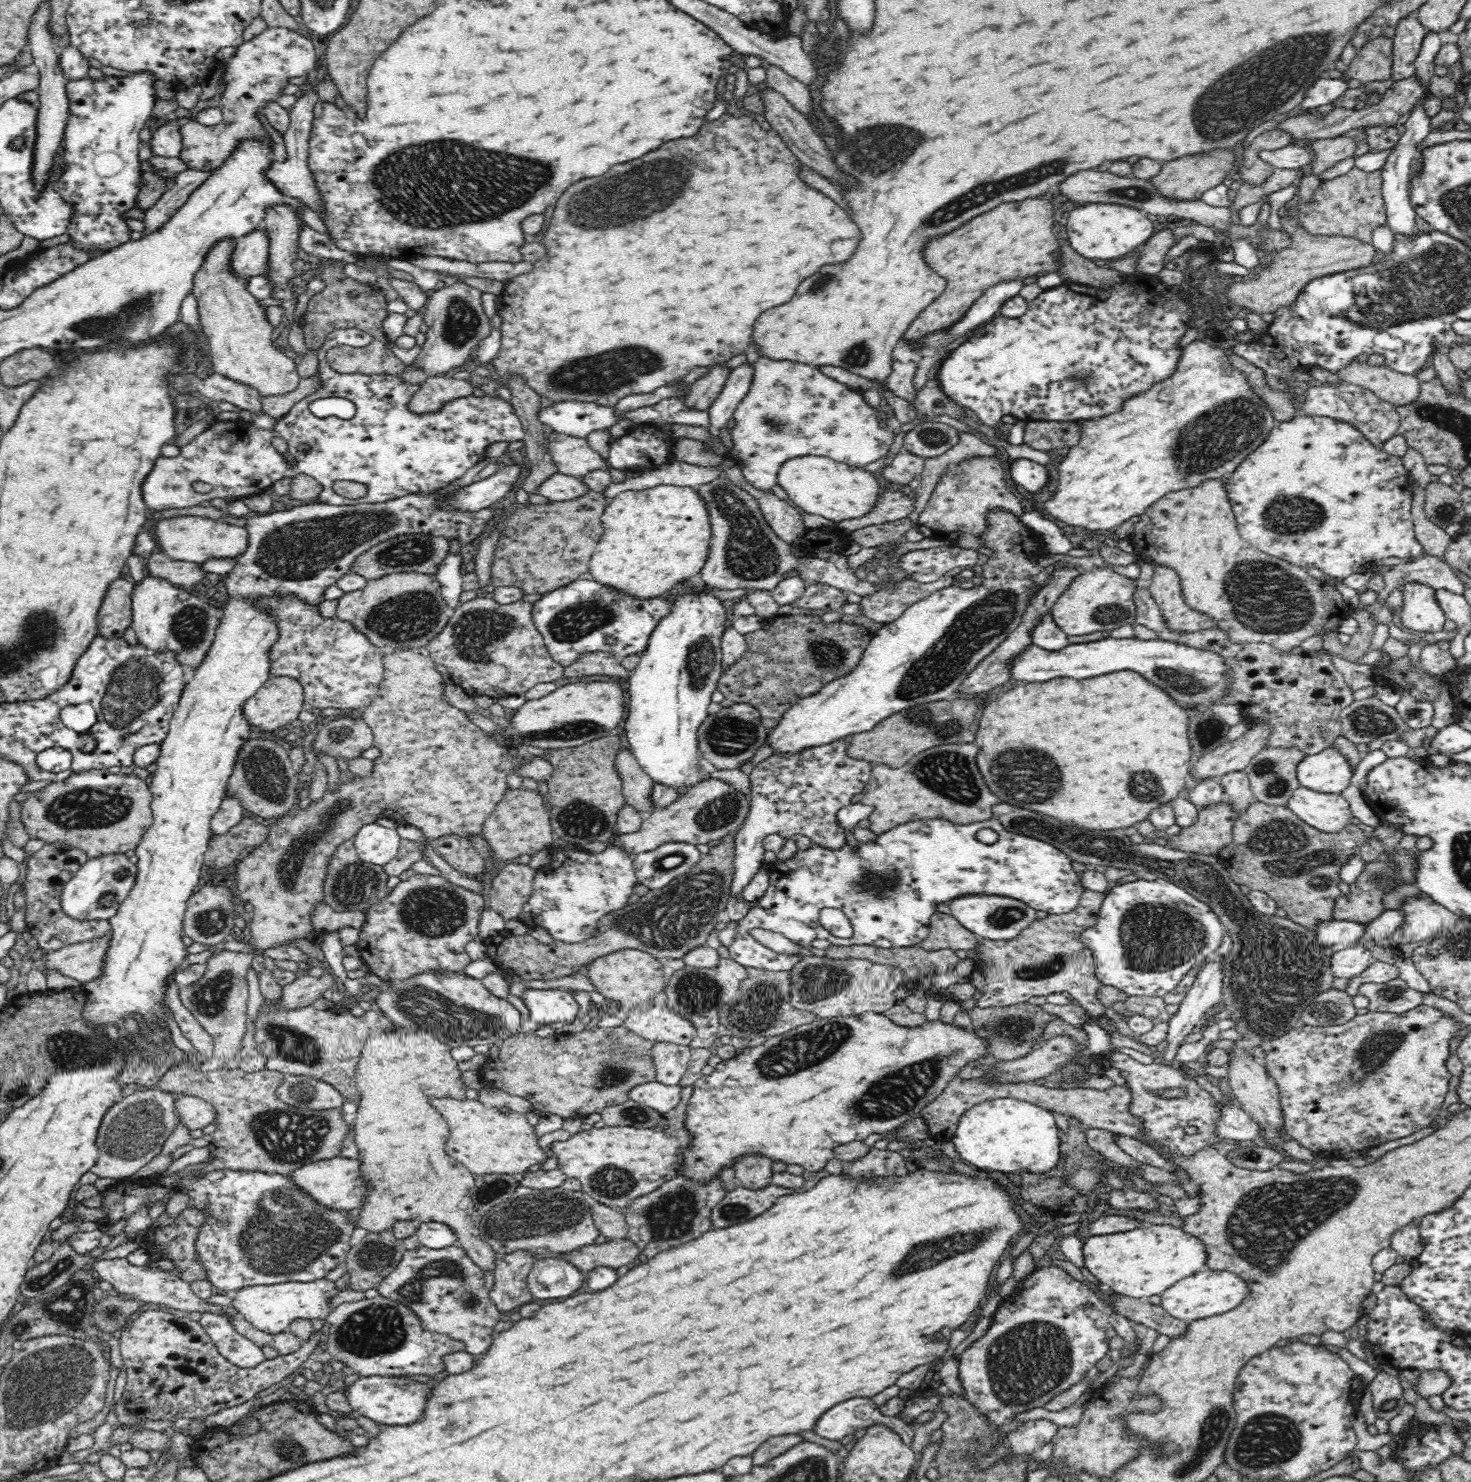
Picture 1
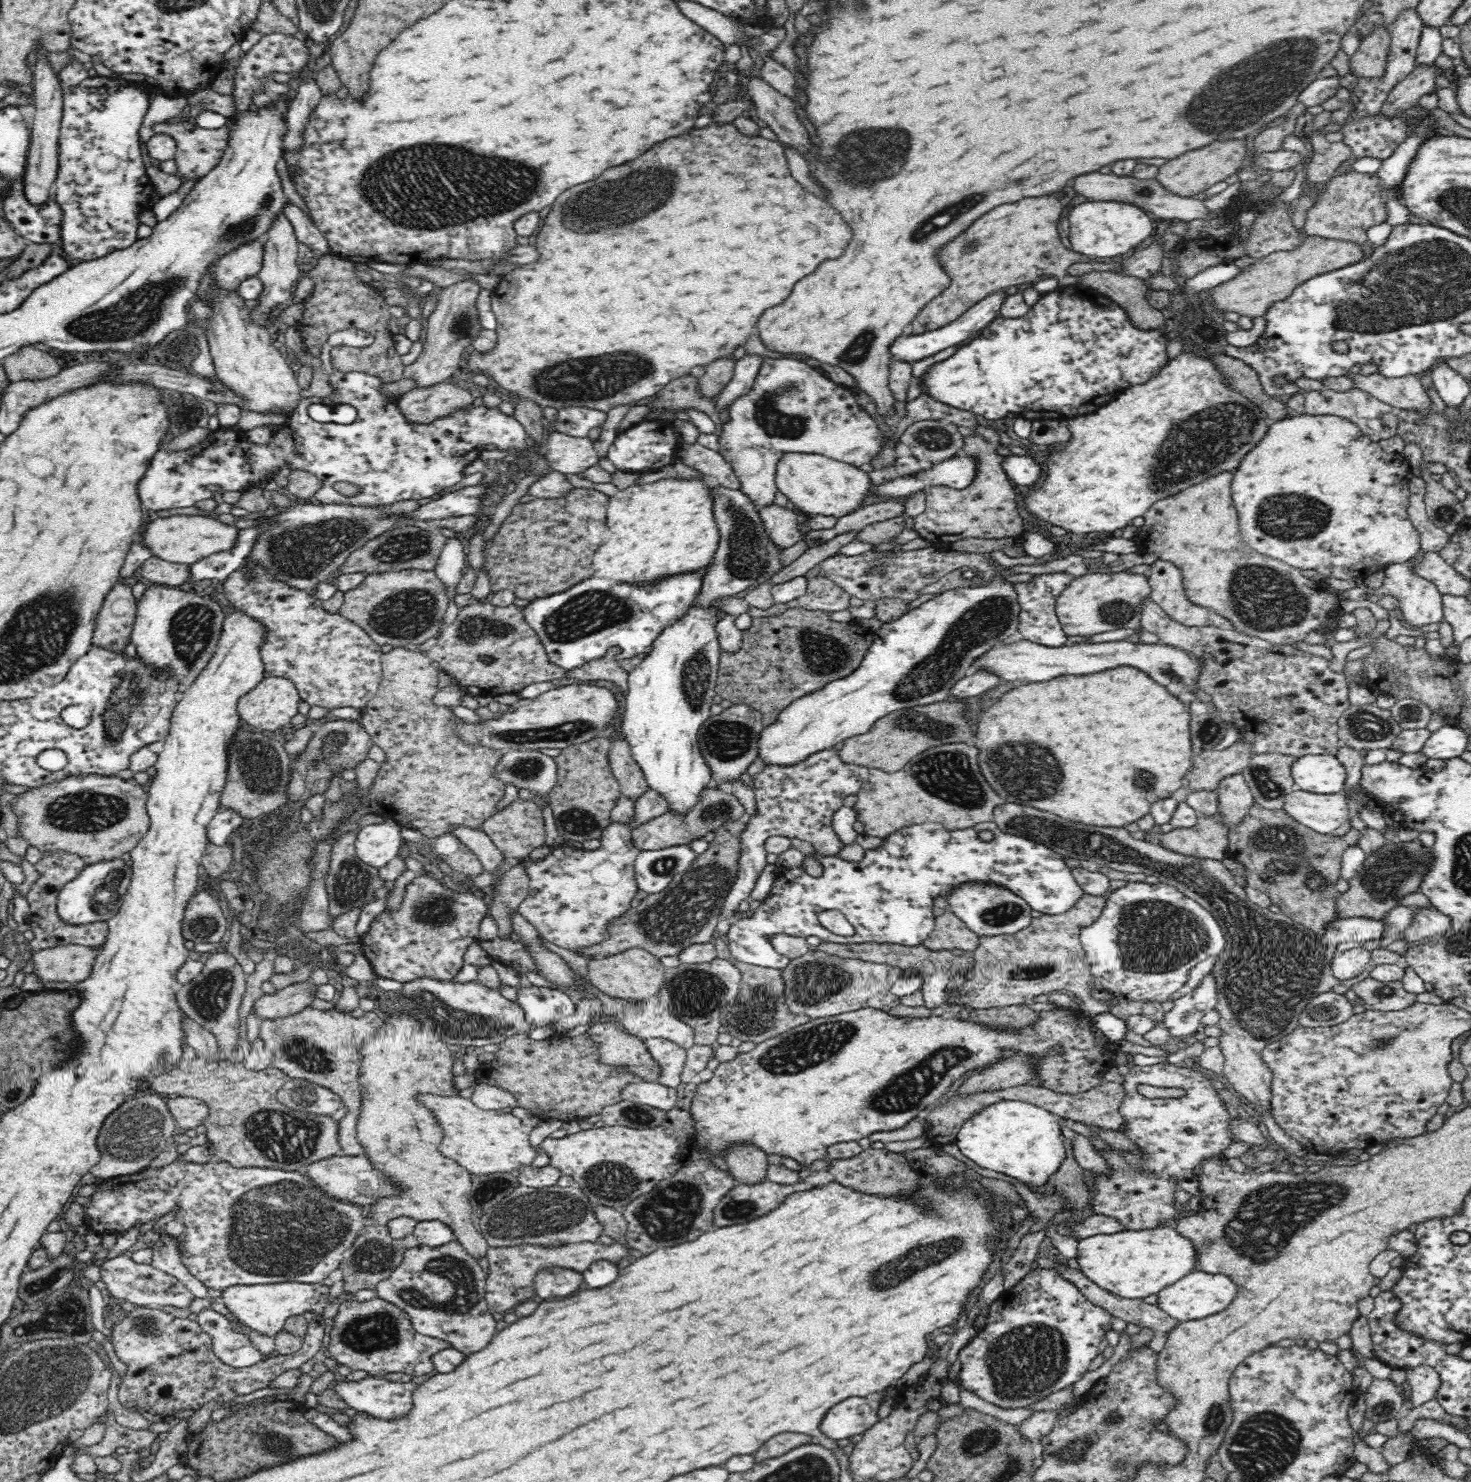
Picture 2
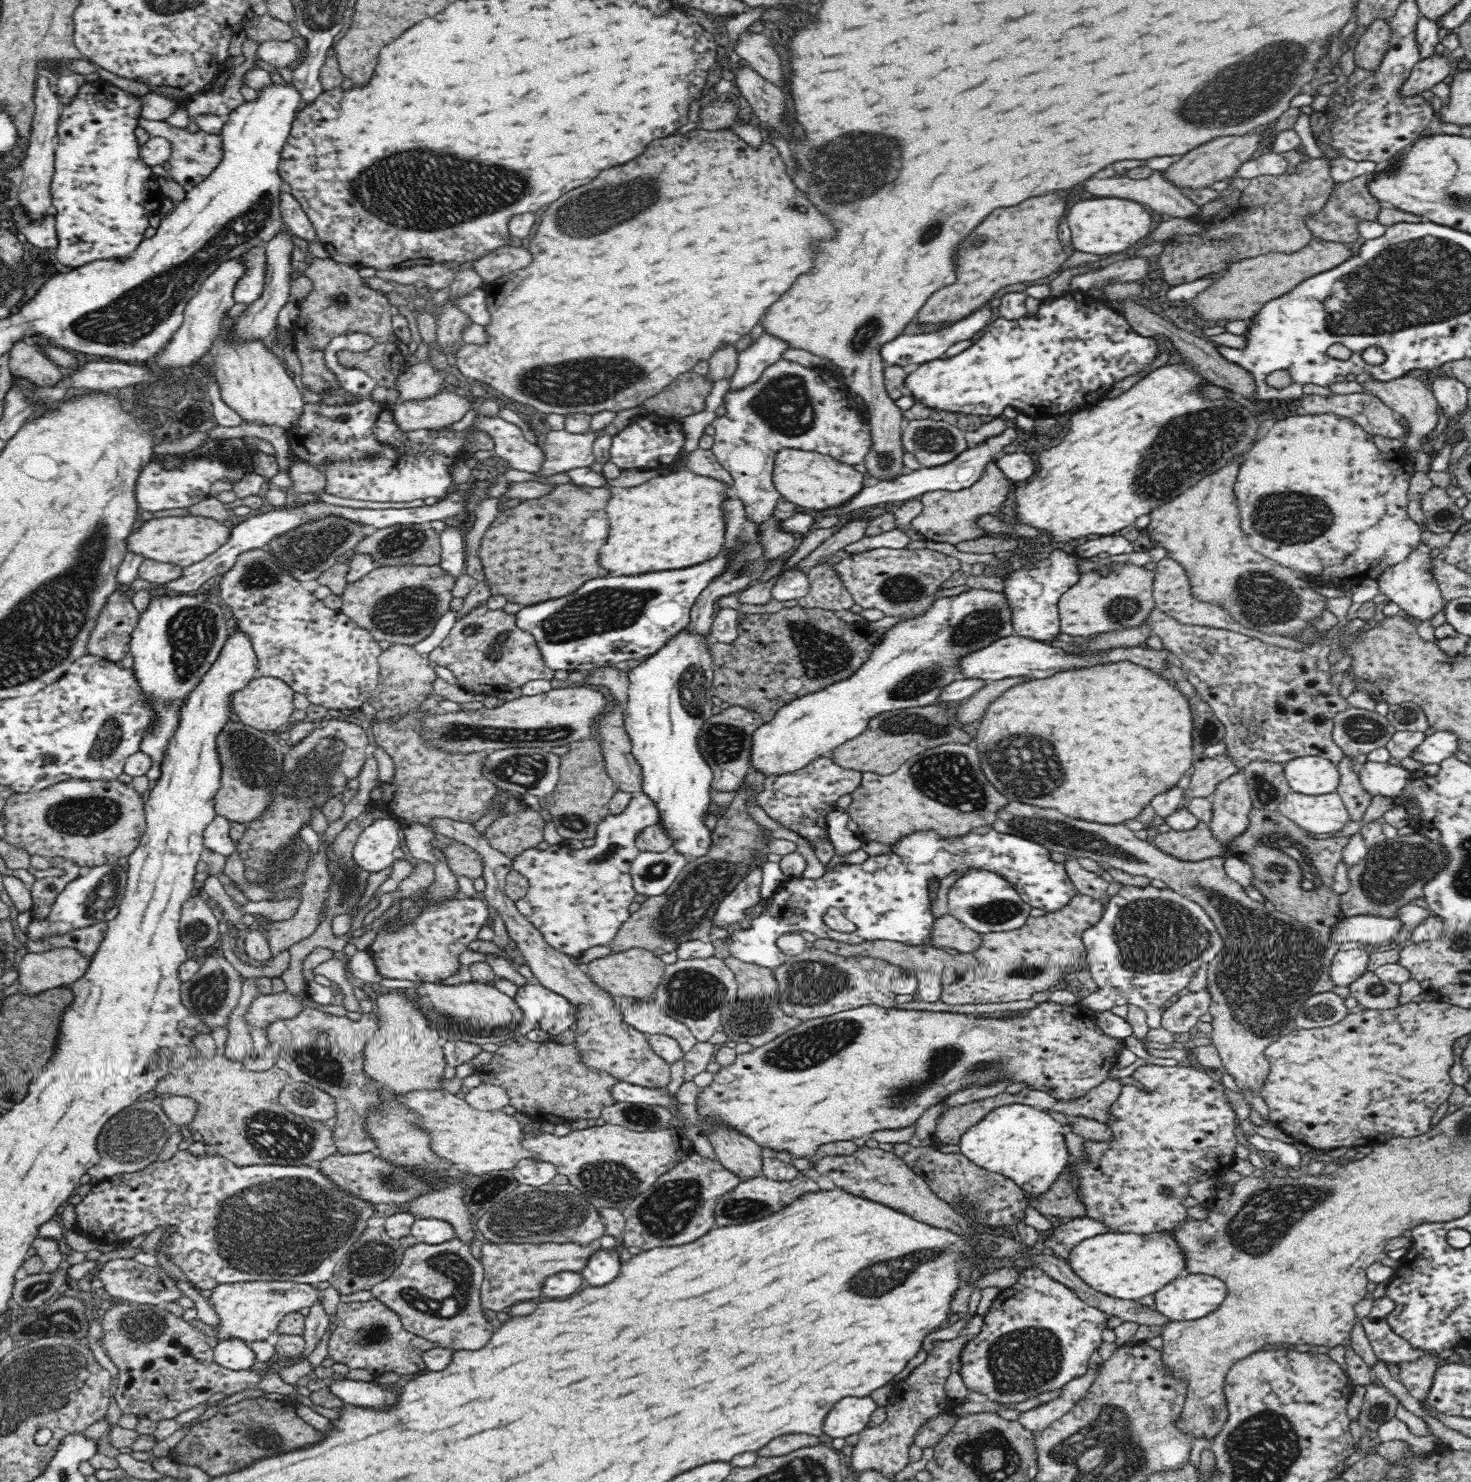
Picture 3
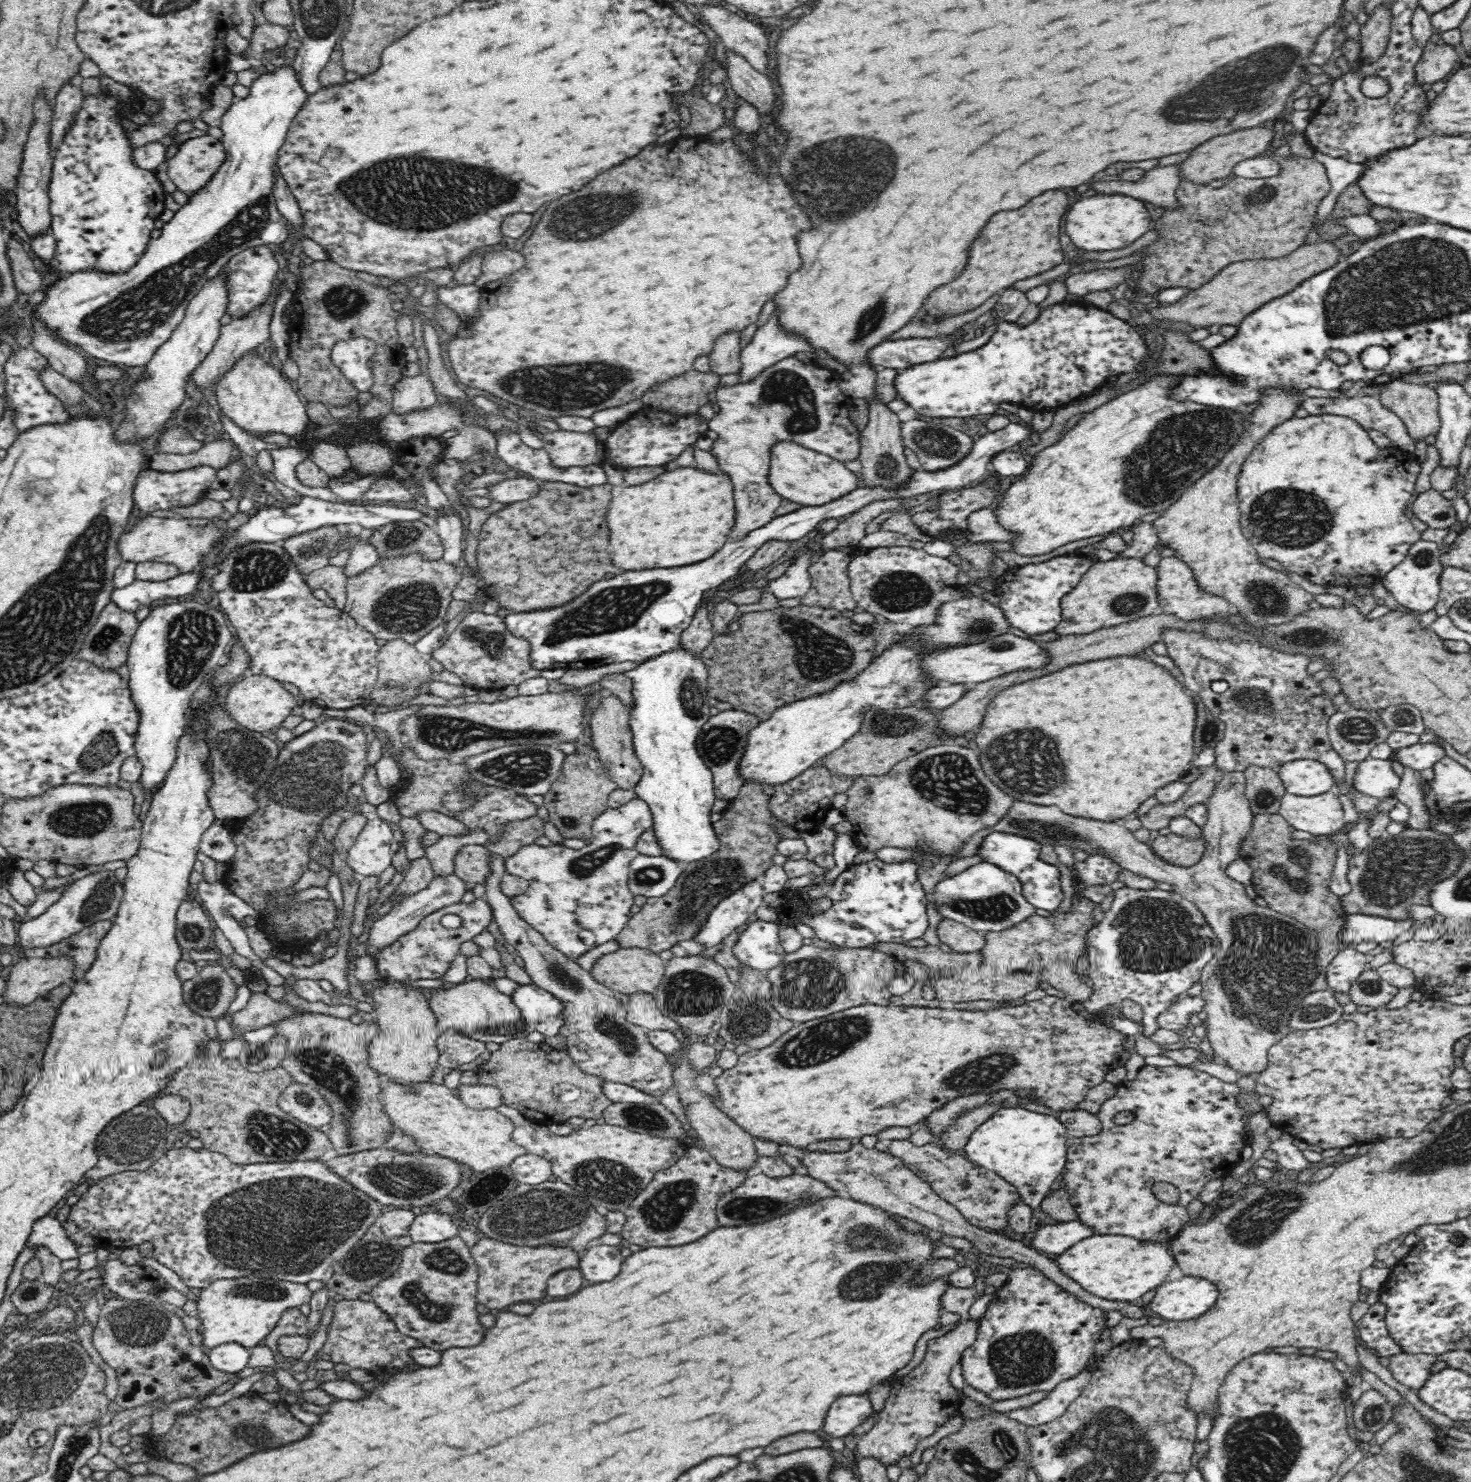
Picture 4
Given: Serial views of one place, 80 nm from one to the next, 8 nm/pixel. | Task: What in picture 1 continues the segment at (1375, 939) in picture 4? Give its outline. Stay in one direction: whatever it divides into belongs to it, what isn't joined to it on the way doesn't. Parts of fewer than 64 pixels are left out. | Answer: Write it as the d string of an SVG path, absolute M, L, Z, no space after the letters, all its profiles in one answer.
M1330 919L1327 922L1322 922L1316 933L1322 947L1332 948L1336 944L1352 946L1361 943L1360 940L1366 928L1368 928L1368 924L1362 925L1353 921Z

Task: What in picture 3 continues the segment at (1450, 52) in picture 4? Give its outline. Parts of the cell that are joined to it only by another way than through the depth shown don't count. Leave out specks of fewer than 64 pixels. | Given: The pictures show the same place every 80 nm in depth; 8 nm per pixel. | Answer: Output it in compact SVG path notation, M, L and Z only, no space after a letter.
M1435 52L1433 56L1420 60L1414 66L1408 80L1401 88L1401 93L1404 96L1420 94L1423 90L1442 82L1446 76L1450 76L1450 71L1452 71L1450 56Z

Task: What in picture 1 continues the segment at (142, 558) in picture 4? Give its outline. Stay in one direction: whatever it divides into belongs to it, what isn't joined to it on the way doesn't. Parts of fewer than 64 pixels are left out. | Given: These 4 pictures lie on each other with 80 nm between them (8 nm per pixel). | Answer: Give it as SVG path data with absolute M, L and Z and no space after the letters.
M200 516L160 518L152 526L151 532L160 547L161 554L175 561L191 563L206 562L208 558L238 557L246 551L249 544L248 531L244 527Z

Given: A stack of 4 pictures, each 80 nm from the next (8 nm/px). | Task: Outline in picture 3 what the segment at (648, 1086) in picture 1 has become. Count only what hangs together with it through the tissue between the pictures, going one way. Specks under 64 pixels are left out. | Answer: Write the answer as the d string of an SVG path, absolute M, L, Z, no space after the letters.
M616 1082L614 1086L609 1088L610 1096L614 1102L629 1102L633 1105L640 1103L668 1106L672 1099L668 1096L668 1091L664 1089L650 1089L636 1086L627 1082Z

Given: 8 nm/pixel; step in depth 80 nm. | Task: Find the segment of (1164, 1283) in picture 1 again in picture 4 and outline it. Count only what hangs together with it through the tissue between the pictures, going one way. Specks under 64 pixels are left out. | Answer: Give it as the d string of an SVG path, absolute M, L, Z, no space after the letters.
M1112 1234L1088 1236L1072 1244L1064 1253L1054 1256L1054 1261L1058 1263L1062 1275L1078 1283L1091 1295L1111 1301L1136 1303L1148 1290L1164 1282L1175 1263L1166 1245Z

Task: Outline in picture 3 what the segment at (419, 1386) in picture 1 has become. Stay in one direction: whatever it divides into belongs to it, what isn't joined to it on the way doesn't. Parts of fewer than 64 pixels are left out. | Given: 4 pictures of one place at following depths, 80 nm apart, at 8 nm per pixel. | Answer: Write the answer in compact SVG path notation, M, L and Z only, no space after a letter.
M332 1380L329 1390L345 1404L366 1406L366 1408L382 1408L382 1406L390 1408L396 1400L396 1390L386 1390L371 1382Z

